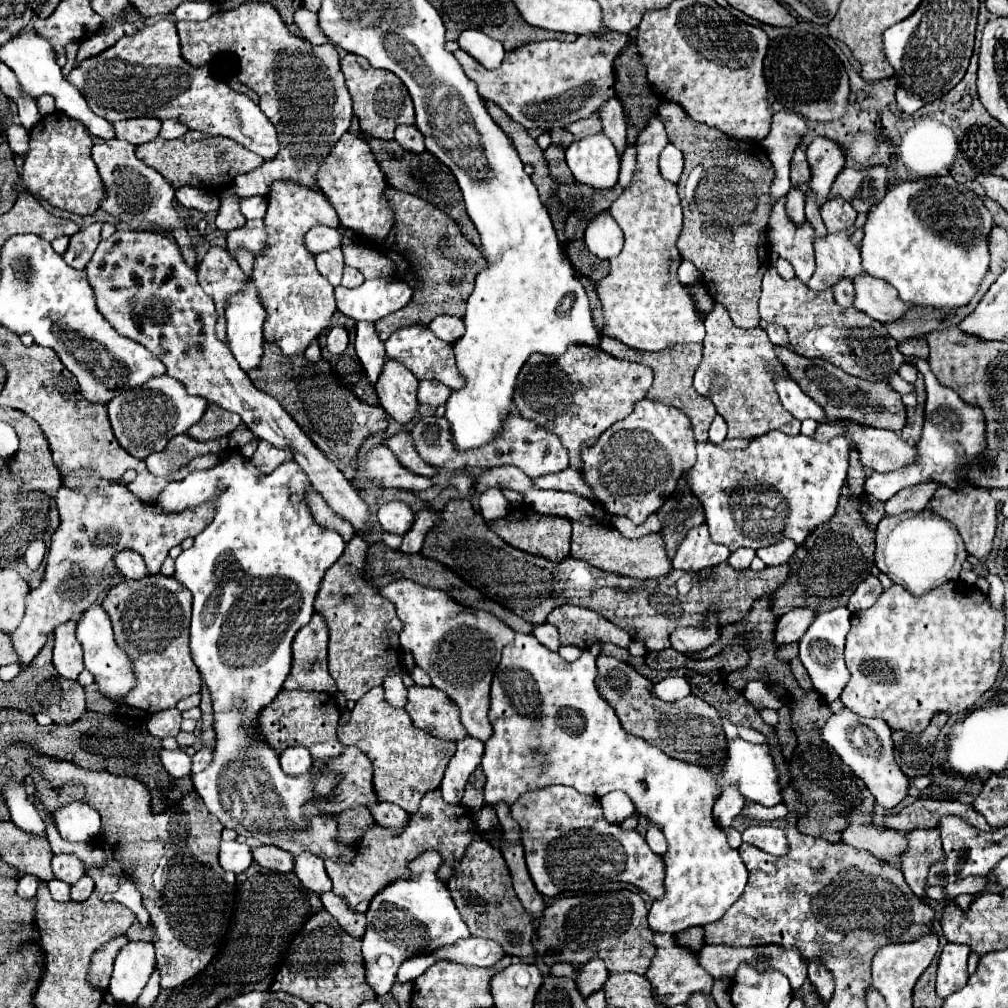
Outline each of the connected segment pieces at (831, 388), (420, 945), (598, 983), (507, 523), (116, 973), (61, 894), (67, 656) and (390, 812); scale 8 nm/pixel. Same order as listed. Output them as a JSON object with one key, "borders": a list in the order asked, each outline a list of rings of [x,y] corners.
{"borders":[[[[774,347],[774,353],[778,361],[784,365],[784,369],[788,369],[788,375],[800,385],[800,389],[824,409],[828,421],[836,421],[844,417],[844,419],[864,421],[864,425],[870,425],[870,427],[878,427],[878,429],[882,427],[892,431],[898,431],[906,425],[906,407],[900,401],[900,393],[896,393],[886,381],[866,381],[866,379],[848,375],[836,365],[832,365],[830,361],[808,359],[786,347]]],[[[436,851],[422,853],[416,857],[414,865],[410,865],[412,877],[394,881],[388,885],[388,889],[382,889],[366,911],[368,927],[362,937],[362,955],[366,963],[368,985],[376,991],[376,995],[386,995],[392,989],[396,969],[406,959],[426,955],[426,951],[436,951],[470,937],[470,931],[462,921],[446,883],[438,881],[436,877],[438,865],[440,855]]],[[[594,957],[592,961],[588,961],[588,965],[578,969],[578,981],[576,981],[576,985],[578,985],[580,993],[584,997],[588,997],[588,995],[592,995],[592,993],[596,993],[596,991],[600,991],[604,987],[608,975],[610,973],[608,973],[604,961]]],[[[522,507],[522,509],[514,509],[510,511],[506,517],[496,519],[490,523],[492,531],[502,537],[508,545],[518,547],[522,551],[528,553],[536,553],[542,557],[548,557],[552,561],[562,561],[564,557],[568,557],[570,553],[570,531],[572,525],[568,519],[564,517],[556,517],[556,515],[540,515],[530,507]]],[[[128,941],[114,961],[108,991],[118,1005],[130,1005],[140,995],[154,969],[156,959],[152,943]]],[[[60,879],[48,881],[48,889],[56,901],[68,901],[70,899],[70,887]]],[[[76,619],[56,627],[56,631],[54,631],[54,637],[56,637],[54,667],[66,679],[76,679],[80,675],[80,671],[84,669],[82,645],[76,641],[74,629],[76,629]]],[[[372,803],[368,805],[374,821],[378,821],[380,825],[388,827],[388,829],[396,829],[396,833],[400,833],[400,829],[404,827],[404,821],[408,817],[408,813],[404,809],[400,809],[400,805],[394,803]]]]}

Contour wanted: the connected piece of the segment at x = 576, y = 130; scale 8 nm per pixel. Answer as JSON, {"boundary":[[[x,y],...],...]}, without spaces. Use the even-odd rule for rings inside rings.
{"boundary":[[[594,113],[594,115],[590,115],[588,119],[580,119],[580,121],[572,123],[572,125],[568,127],[568,131],[570,131],[576,139],[580,139],[580,137],[586,137],[586,135],[592,135],[592,133],[600,133],[600,131],[602,131],[602,121],[600,121],[598,113]]]}

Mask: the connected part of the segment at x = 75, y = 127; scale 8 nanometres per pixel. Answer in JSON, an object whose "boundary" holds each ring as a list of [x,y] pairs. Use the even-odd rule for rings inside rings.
{"boundary":[[[52,113],[48,117],[42,117],[32,127],[28,151],[22,155],[24,173],[18,183],[18,191],[28,191],[30,195],[42,197],[50,201],[50,205],[70,213],[94,213],[100,199],[104,197],[104,185],[90,157],[92,145],[92,137],[86,127],[80,125],[80,121],[64,117],[64,113]]]}

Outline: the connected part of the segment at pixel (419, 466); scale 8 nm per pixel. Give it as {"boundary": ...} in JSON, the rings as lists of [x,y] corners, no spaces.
{"boundary":[[[400,431],[400,433],[384,439],[384,445],[396,455],[400,465],[406,467],[408,471],[412,471],[416,475],[422,475],[422,477],[432,477],[436,473],[434,467],[430,467],[428,463],[424,463],[420,459],[420,455],[416,453],[416,449],[412,445],[412,439],[406,431]]]}

